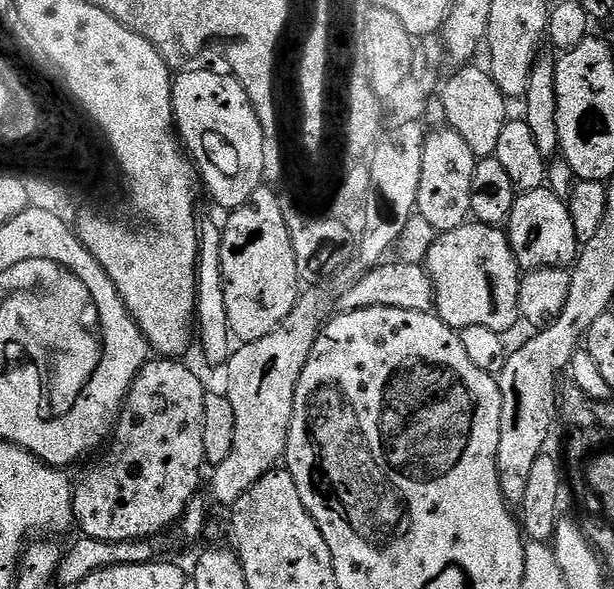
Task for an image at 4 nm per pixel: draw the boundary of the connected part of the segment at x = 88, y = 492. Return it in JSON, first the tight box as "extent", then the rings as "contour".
{"extent":[71,356,208,540],"contour":[[[159,356],[154,360],[149,360],[141,368],[141,372],[136,378],[131,380],[131,391],[127,393],[127,405],[123,408],[123,413],[119,415],[119,421],[113,431],[113,441],[110,441],[106,448],[100,453],[101,458],[83,475],[80,476],[79,482],[74,483],[73,493],[71,495],[71,507],[75,513],[74,525],[80,526],[82,533],[89,538],[97,540],[117,540],[141,539],[145,537],[158,537],[162,535],[170,525],[176,525],[187,503],[191,502],[198,493],[197,486],[201,476],[201,468],[204,469],[206,458],[204,456],[204,408],[205,396],[208,391],[203,387],[203,382],[183,363],[183,360],[176,360],[171,356]]]}

